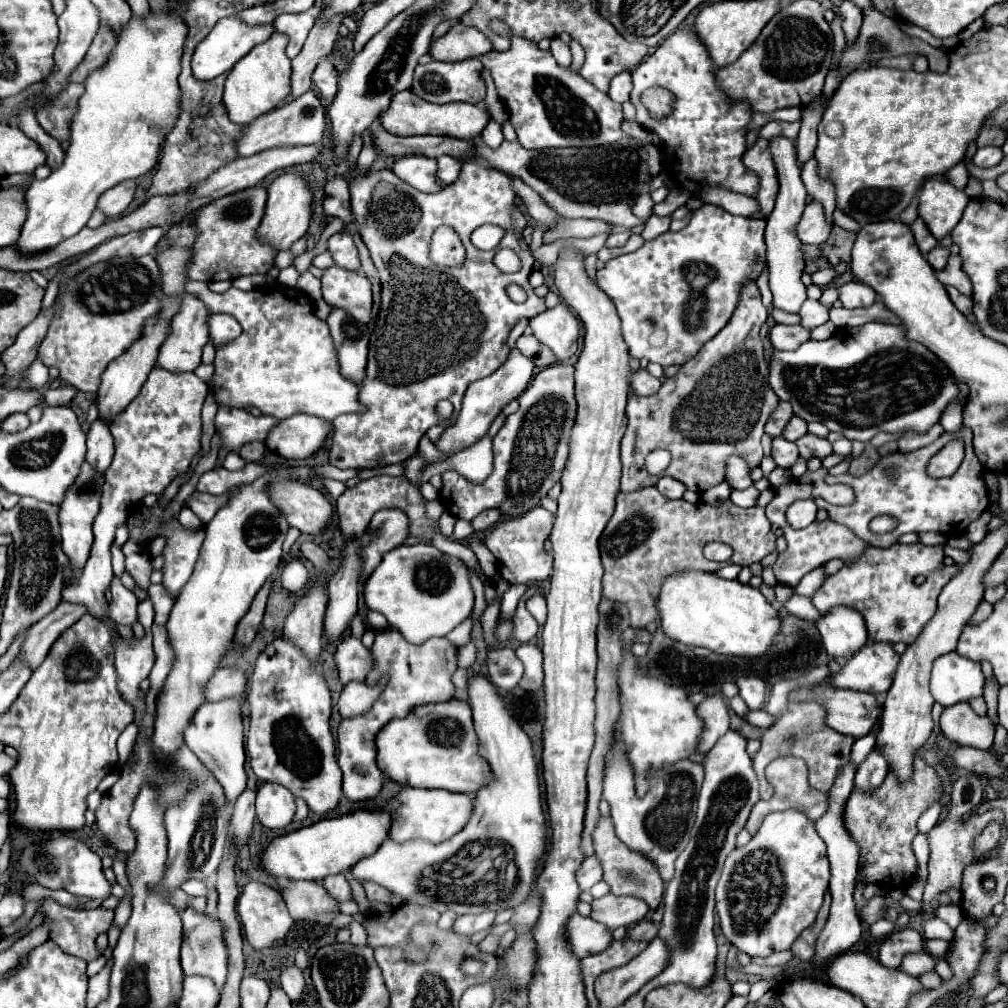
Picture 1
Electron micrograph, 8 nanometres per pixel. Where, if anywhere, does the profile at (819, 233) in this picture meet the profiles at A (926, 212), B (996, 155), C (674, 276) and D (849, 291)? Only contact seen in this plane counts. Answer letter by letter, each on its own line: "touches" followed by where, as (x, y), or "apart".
A: apart
B: apart
C: apart
D: apart

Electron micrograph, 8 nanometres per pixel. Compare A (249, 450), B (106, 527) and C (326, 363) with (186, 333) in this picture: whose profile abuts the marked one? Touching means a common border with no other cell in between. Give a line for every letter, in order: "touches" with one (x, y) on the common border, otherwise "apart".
A: apart
B: touches (172, 371)
C: touches (203, 303)

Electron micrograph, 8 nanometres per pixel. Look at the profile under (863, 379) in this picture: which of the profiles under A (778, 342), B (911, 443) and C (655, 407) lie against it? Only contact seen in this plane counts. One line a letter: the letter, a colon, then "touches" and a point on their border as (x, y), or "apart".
A: touches (792, 349)
B: touches (921, 433)
C: touches (769, 383)

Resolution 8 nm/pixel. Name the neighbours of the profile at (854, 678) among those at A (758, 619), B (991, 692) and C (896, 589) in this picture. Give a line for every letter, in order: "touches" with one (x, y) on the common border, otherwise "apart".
A: apart
B: apart
C: touches (882, 641)

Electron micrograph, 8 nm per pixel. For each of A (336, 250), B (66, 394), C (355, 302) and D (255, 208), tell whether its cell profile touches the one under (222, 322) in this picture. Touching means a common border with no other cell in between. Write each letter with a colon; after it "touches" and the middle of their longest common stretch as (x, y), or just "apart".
A: apart
B: apart
C: apart
D: apart

